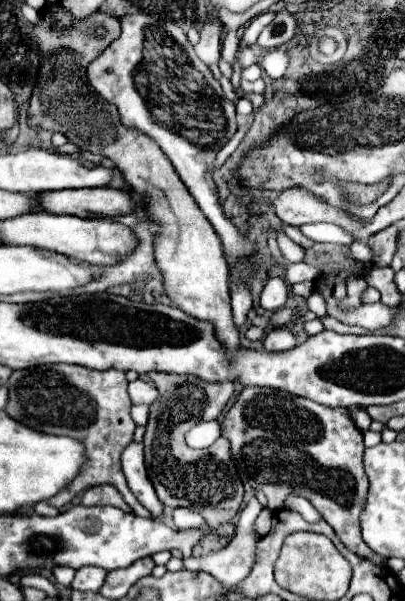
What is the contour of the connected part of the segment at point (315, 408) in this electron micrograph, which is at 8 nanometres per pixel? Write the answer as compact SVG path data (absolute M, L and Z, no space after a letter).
M249 386L239 394L237 402L227 412L221 428L223 428L223 436L231 442L233 458L241 464L241 470L247 476L247 482L255 490L261 490L267 496L271 510L283 508L283 500L289 494L303 496L321 512L321 516L333 526L333 530L339 534L341 542L351 552L355 552L357 556L363 556L379 566L383 566L387 562L385 558L379 558L361 538L359 516L365 508L367 486L369 486L367 474L363 470L363 460L361 460L365 446L363 446L363 434L351 422L345 408L331 408L331 406L313 402L309 398L293 396L285 390Z

